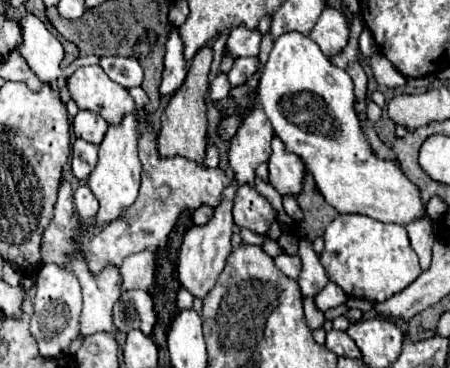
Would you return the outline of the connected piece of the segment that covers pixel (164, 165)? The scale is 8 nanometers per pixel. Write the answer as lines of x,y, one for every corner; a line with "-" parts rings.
141,122
141,142
139,142
139,158
143,164
141,172
141,190
137,200
113,222
109,222
97,236
89,240
85,246
85,256
89,258
89,270
97,274
105,262
113,262
113,266
121,266
123,258
143,250
157,250
167,242
169,232
173,230
181,210
195,210
203,204
215,208
221,202
221,190
229,184
229,176
221,168
205,168
197,162
191,162
181,156
159,158
157,138
153,134
151,124

